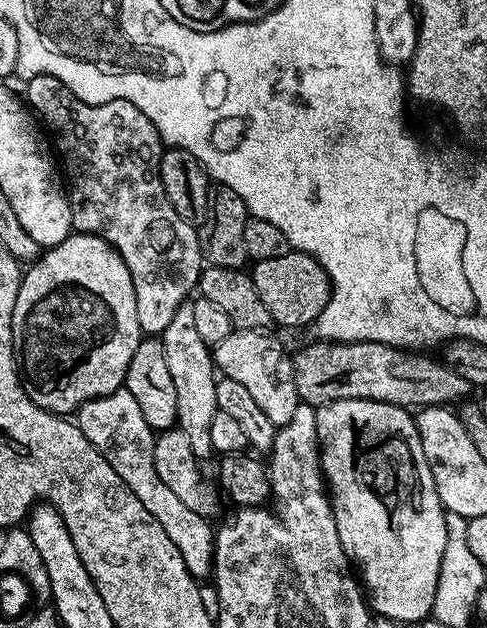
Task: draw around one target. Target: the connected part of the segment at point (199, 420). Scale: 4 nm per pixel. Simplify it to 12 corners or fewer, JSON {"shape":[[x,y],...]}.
{"shape":[[186,300],[159,336],[177,426],[198,460],[214,453],[219,378]]}

